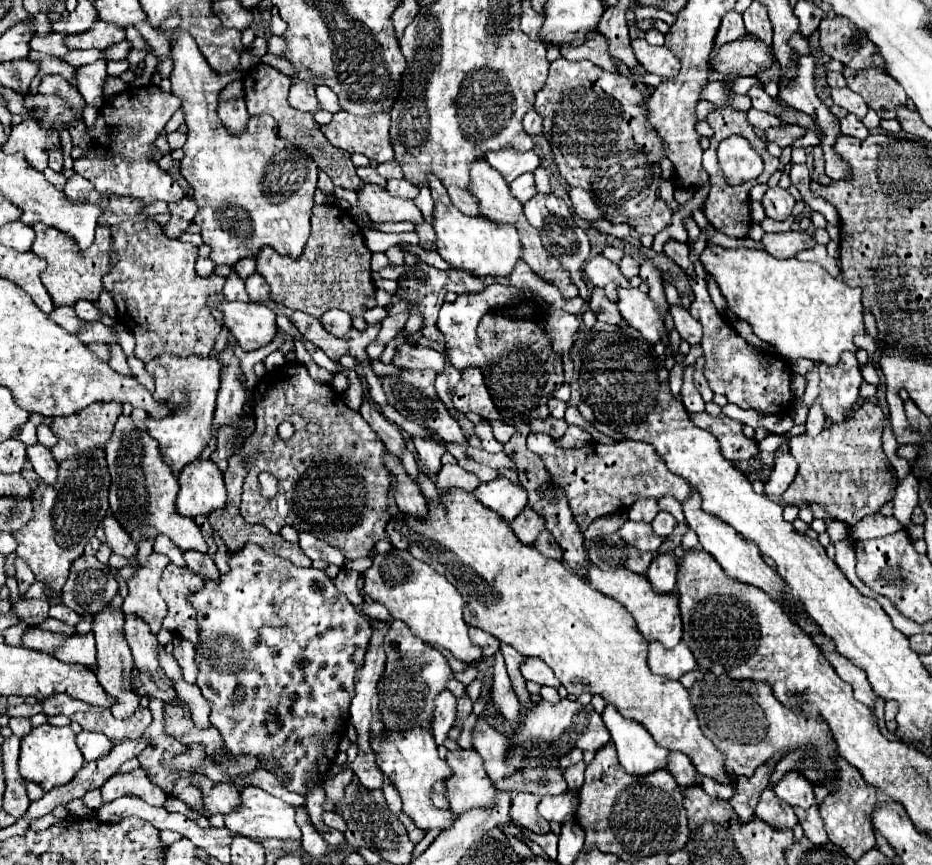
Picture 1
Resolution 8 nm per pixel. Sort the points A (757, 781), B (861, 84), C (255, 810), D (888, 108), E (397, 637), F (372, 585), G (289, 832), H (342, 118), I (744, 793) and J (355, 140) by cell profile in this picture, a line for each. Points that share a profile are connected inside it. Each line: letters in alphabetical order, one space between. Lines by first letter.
A I
B D
C G
E
F
H J

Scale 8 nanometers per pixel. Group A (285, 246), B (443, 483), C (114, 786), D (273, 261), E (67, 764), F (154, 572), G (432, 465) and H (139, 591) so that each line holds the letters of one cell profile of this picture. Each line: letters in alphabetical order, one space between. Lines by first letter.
A
B
C
D
E
F H
G

